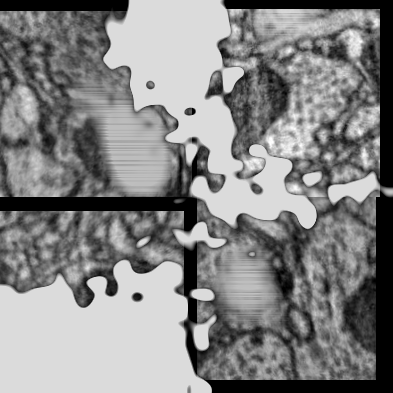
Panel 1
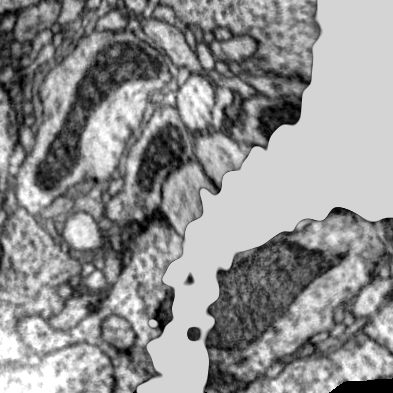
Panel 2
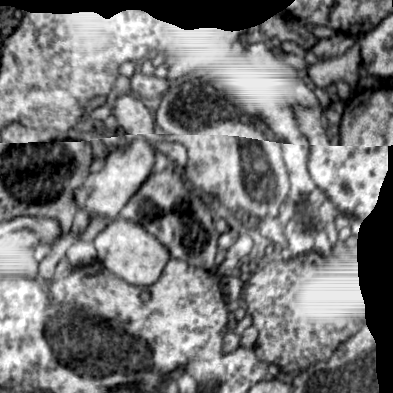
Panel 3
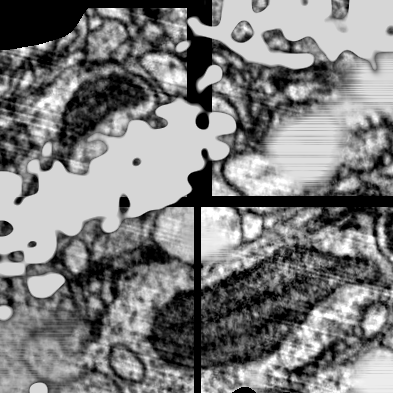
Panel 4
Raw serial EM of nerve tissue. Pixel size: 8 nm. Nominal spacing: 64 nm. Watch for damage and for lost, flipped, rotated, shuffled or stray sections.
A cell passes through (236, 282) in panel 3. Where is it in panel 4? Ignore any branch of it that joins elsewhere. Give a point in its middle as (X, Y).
(76, 258)

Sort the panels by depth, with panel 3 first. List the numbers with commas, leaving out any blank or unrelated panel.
3, 1, 2, 4

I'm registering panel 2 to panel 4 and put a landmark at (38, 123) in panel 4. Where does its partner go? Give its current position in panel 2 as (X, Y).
(55, 96)

